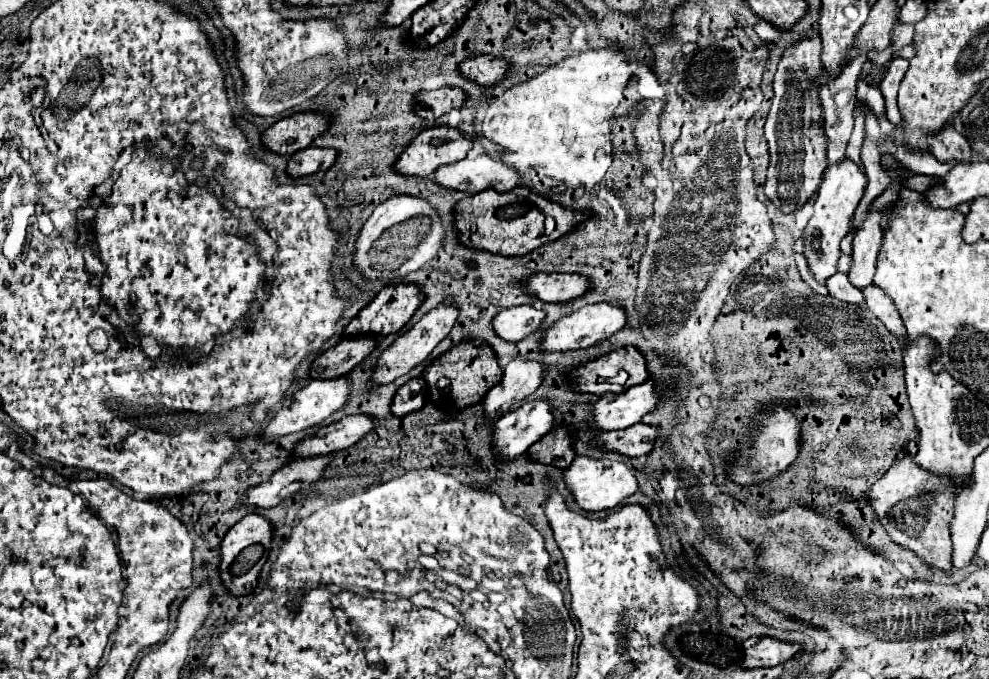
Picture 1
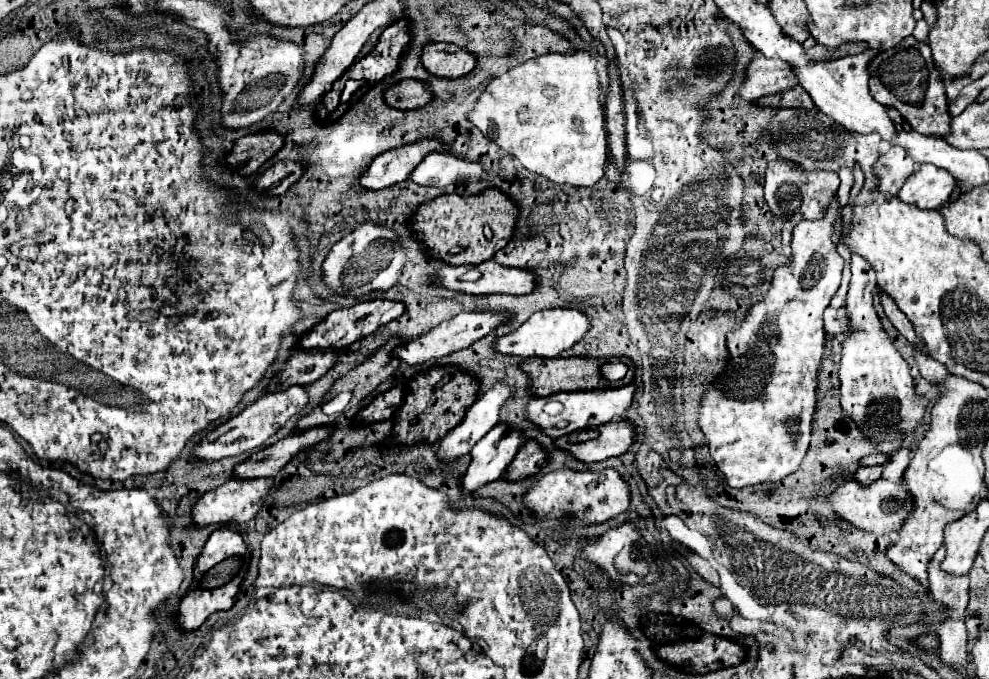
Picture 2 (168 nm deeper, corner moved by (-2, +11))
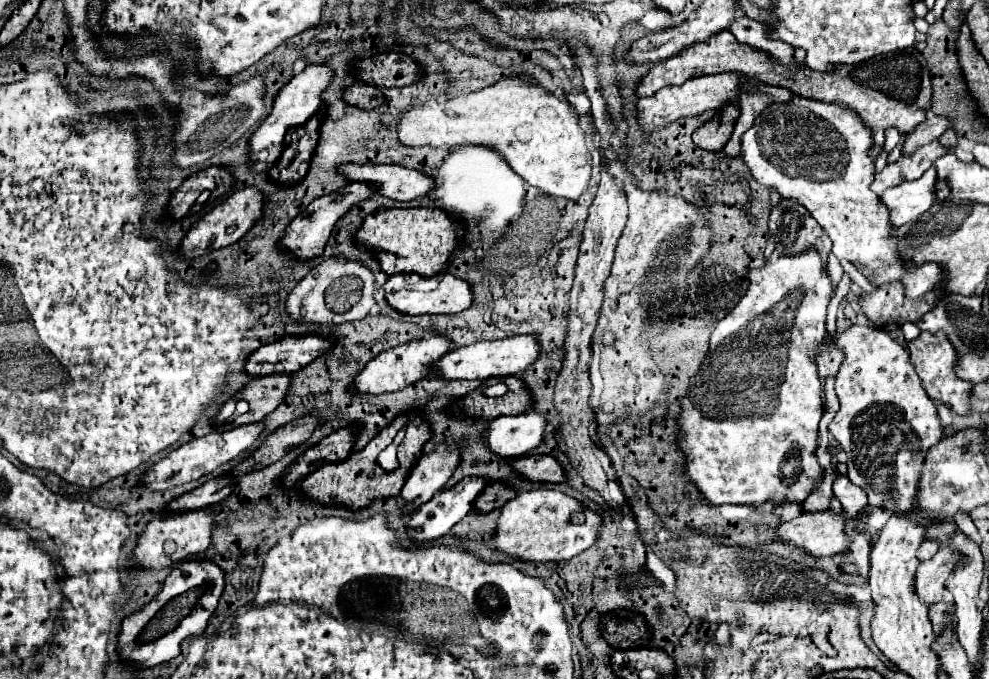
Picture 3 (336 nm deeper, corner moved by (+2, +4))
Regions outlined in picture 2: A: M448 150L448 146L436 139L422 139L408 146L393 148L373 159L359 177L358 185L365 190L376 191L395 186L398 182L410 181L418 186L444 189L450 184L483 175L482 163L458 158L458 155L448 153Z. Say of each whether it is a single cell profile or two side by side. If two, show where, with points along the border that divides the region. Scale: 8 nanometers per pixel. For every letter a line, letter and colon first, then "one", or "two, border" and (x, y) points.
A: two, border (447, 152), (431, 150), (410, 172), (407, 176), (408, 180)

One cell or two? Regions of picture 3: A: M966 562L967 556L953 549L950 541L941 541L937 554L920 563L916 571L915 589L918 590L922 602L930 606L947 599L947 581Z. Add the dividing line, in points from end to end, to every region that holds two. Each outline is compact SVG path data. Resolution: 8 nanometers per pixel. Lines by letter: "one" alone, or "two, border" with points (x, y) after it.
A: one

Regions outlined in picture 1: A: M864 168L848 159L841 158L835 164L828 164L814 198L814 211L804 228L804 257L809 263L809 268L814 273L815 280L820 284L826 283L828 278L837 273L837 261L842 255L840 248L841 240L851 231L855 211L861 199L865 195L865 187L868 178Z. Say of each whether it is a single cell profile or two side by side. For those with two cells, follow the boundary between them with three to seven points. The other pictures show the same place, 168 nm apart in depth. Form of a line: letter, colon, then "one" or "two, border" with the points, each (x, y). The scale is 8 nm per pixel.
A: one

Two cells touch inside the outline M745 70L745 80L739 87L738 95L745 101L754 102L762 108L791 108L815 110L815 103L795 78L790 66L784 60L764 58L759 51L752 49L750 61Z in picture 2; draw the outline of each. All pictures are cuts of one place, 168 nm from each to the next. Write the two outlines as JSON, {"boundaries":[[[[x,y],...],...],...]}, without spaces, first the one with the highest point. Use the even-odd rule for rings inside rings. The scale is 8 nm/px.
{"boundaries":[[[[752,49],[750,61],[745,70],[745,80],[738,95],[745,101],[754,102],[763,96],[770,96],[798,85],[795,74],[784,60],[764,58]]],[[[801,85],[792,86],[791,89],[783,90],[770,96],[763,96],[754,100],[754,104],[762,108],[791,108],[815,110],[815,103],[808,97],[807,92]]]]}

